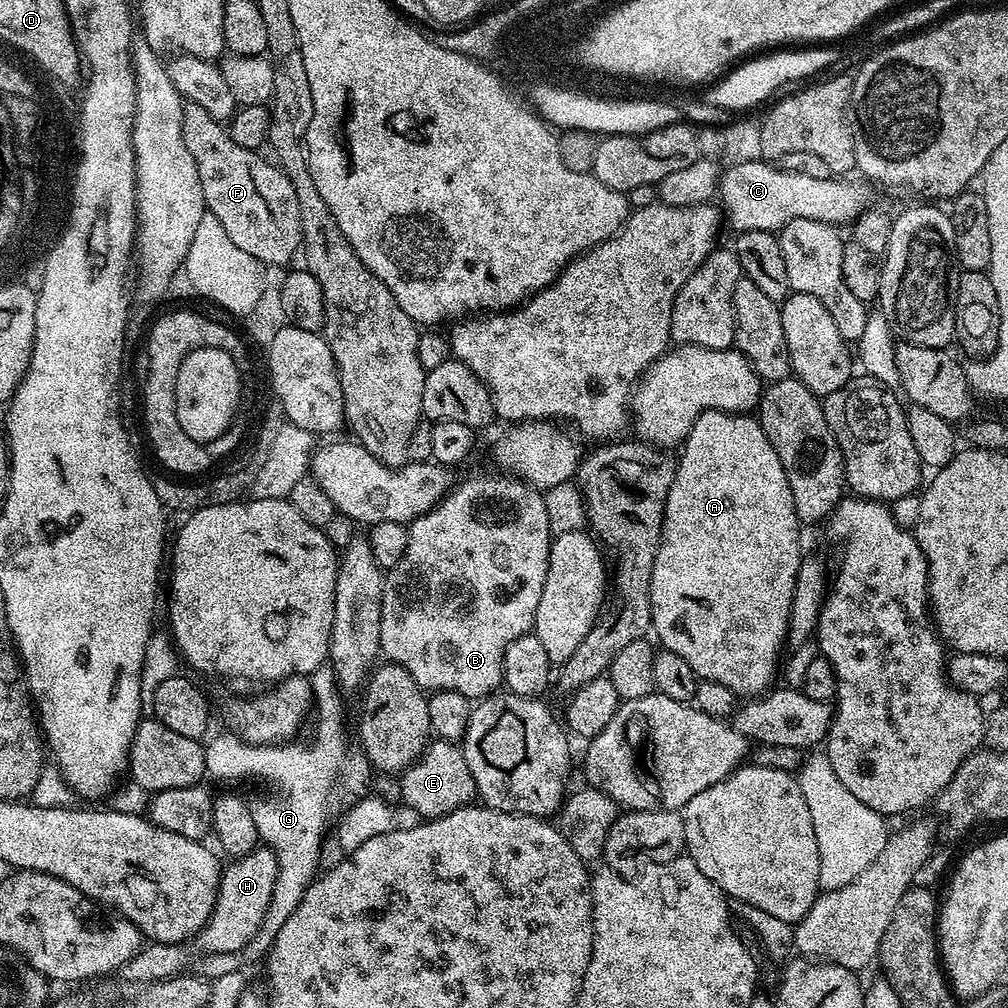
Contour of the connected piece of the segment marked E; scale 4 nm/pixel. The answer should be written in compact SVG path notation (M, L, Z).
M433 739L424 752L404 769L399 780L399 799L421 818L443 816L446 812L467 808L478 796L474 774L470 774L470 766L466 766L463 747L451 740Z

